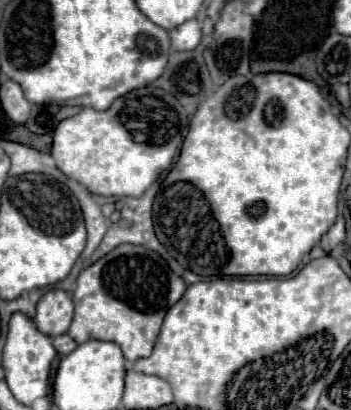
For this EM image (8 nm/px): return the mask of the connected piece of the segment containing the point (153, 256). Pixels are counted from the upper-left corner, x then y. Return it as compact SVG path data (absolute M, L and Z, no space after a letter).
M118 245L108 255L86 267L78 275L78 283L74 289L74 319L68 329L68 335L76 343L84 343L88 339L114 341L122 347L122 353L128 363L134 363L140 357L148 357L152 353L154 341L158 337L160 325L164 321L166 311L184 295L186 283L168 267L168 263L152 249L142 245Z

